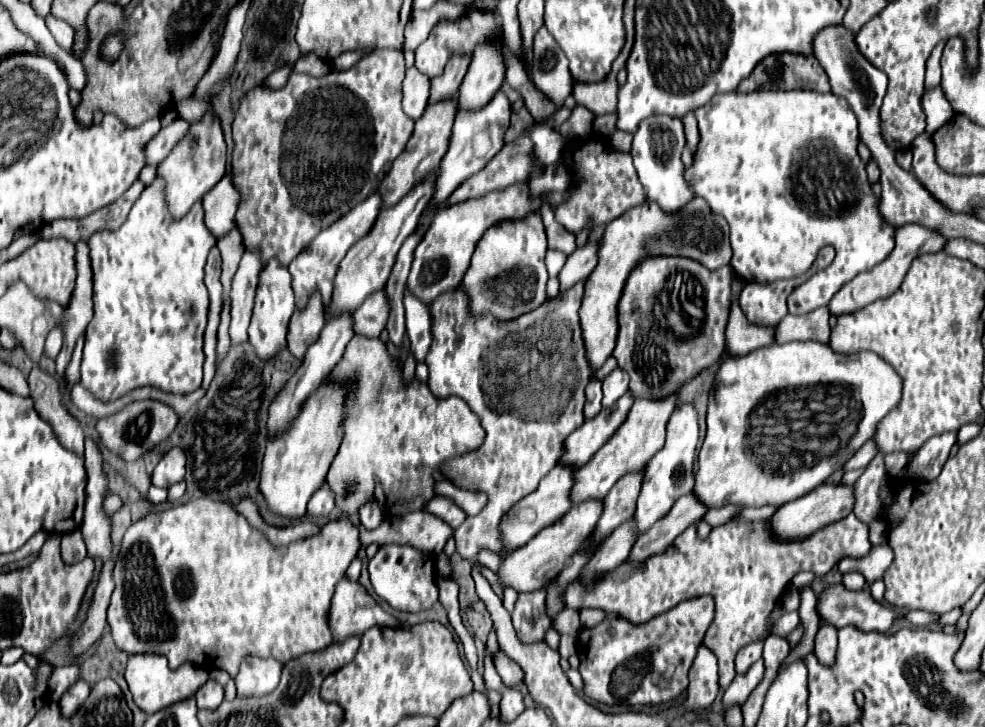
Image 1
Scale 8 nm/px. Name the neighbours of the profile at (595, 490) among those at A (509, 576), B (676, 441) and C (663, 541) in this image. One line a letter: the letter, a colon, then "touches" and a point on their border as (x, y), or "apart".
A: touches (587, 500)
B: touches (664, 440)
C: apart

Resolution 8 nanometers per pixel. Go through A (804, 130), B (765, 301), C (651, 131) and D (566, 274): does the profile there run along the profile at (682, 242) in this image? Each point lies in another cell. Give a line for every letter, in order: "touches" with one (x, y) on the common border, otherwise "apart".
A: touches (710, 209)
B: apart
C: touches (673, 211)
D: touches (597, 261)

